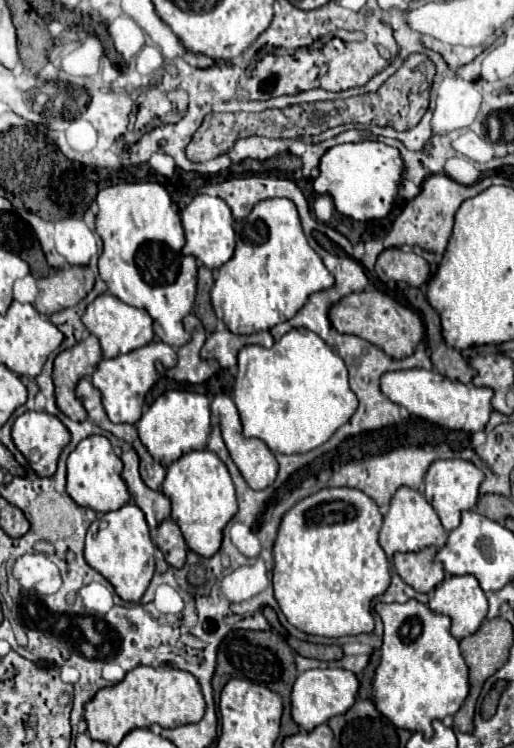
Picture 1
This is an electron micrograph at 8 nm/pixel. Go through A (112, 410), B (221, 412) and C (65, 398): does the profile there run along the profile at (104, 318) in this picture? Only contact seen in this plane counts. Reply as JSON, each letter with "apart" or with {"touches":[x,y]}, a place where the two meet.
{"A":{"touches":[129,351]},"B":"apart","C":{"touches":[98,340]}}

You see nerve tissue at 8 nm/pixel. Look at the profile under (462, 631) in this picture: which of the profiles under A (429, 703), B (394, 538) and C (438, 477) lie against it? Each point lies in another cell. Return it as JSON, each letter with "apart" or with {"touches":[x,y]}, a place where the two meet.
{"A":{"touches":[450,621]},"B":"apart","C":"apart"}

